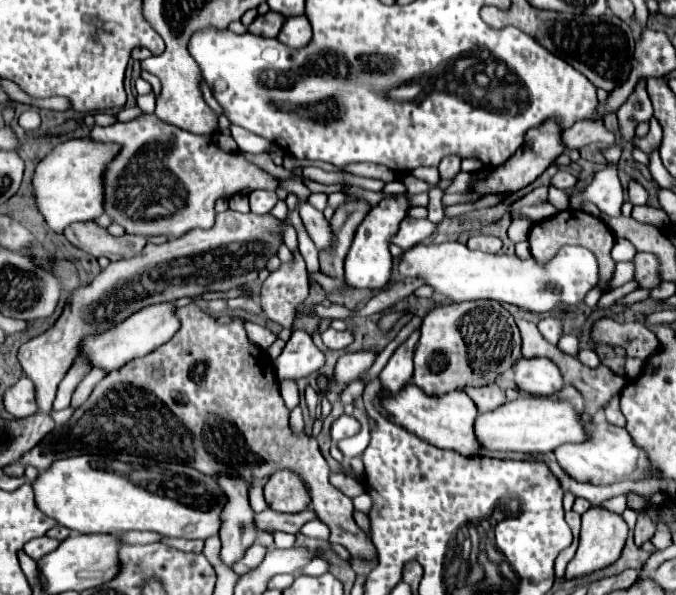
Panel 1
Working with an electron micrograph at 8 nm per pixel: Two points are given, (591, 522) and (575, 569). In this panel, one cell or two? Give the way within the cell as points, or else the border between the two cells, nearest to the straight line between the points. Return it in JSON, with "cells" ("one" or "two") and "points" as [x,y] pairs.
{"cells":"one","points":[[585,547]]}

